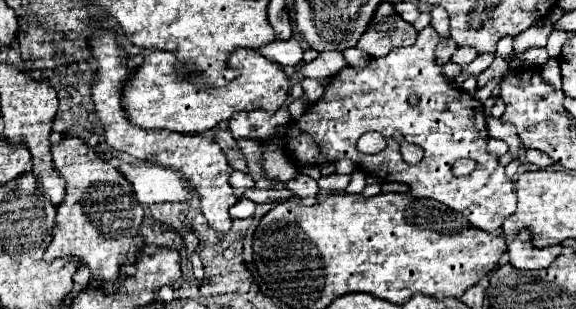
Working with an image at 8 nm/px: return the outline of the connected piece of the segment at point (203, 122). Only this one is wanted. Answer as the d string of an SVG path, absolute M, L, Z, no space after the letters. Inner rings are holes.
M238 48L234 50L234 54L230 54L228 68L236 70L238 76L220 88L208 87L205 85L205 78L200 80L201 85L186 82L184 76L190 70L177 70L175 64L175 54L154 50L138 68L134 68L132 76L124 82L122 108L126 120L130 120L132 126L138 126L142 130L172 130L180 134L206 132L240 110L260 108L274 114L284 104L290 90L290 82L282 72L282 66L270 62L250 48ZM160 62L170 62L170 70L160 66Z

